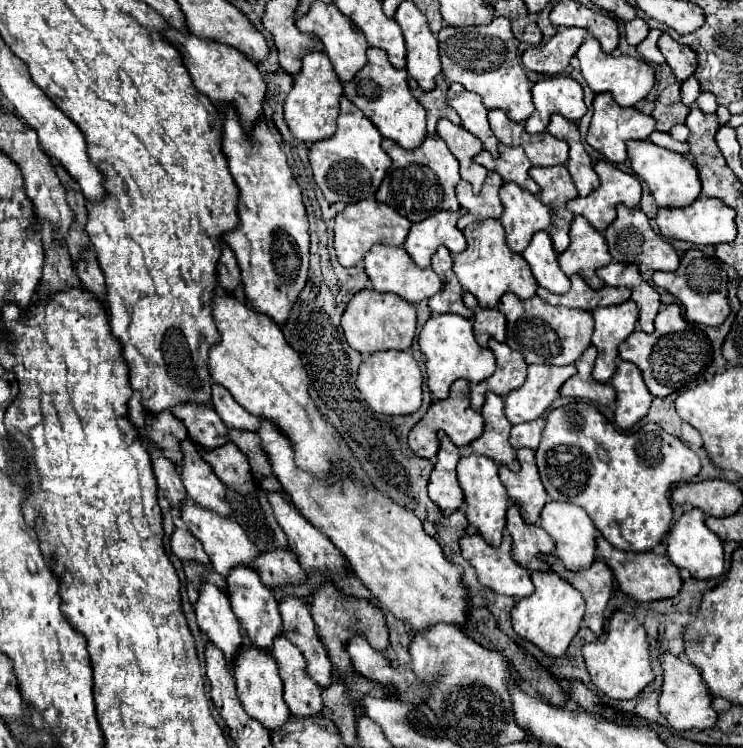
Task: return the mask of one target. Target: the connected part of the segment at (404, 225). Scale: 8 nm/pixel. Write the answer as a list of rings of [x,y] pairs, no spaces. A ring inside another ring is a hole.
[[[360,200],[356,204],[348,204],[336,216],[336,224],[334,224],[334,248],[336,248],[338,262],[350,268],[356,266],[374,244],[402,246],[406,242],[408,230],[410,230],[410,220],[400,216],[392,206],[386,206],[384,202]]]

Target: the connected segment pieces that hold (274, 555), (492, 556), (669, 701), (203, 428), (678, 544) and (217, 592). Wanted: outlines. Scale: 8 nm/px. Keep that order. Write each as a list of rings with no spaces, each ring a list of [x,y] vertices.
[[[290,548],[260,552],[254,560],[254,568],[268,588],[288,582],[302,582],[306,578],[306,572],[300,568],[296,554],[292,554]]]
[[[474,534],[474,536],[464,536],[460,538],[460,548],[462,548],[462,556],[464,560],[470,562],[470,566],[476,570],[476,576],[478,576],[478,582],[498,594],[506,594],[506,596],[512,596],[512,598],[524,598],[528,594],[534,592],[534,584],[530,580],[530,572],[520,566],[512,556],[512,538],[506,534],[502,544],[498,548],[490,546],[484,542],[484,538],[480,534]]]
[[[664,652],[660,656],[662,668],[664,668],[664,684],[662,684],[662,694],[658,700],[660,712],[666,716],[670,726],[674,730],[706,730],[716,726],[716,712],[712,708],[712,696],[696,670],[692,662],[684,656],[674,656],[670,652]]]
[[[184,402],[184,404],[176,404],[172,408],[172,414],[184,422],[184,426],[188,428],[190,440],[202,444],[204,448],[212,450],[212,448],[228,442],[228,438],[226,438],[228,428],[220,420],[220,416],[214,412],[212,406]]]
[[[690,508],[686,510],[680,520],[672,526],[668,538],[668,558],[678,566],[690,572],[692,578],[696,580],[708,580],[708,578],[718,578],[724,572],[724,560],[722,560],[722,542],[712,534],[712,530],[706,528],[704,524],[704,512]]]
[[[204,580],[194,608],[196,608],[200,630],[206,632],[206,636],[220,650],[224,650],[228,660],[232,660],[238,646],[242,644],[240,642],[242,632],[240,632],[240,622],[228,602],[228,594],[224,594],[216,584]]]

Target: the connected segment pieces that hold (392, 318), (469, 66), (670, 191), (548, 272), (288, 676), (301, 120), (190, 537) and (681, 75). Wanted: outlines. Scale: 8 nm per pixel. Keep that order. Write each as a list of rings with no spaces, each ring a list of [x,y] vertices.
[[[360,290],[346,306],[342,314],[342,328],[346,342],[360,354],[372,354],[380,350],[408,350],[416,332],[416,310],[410,302],[396,294],[380,294],[376,290]]]
[[[494,18],[488,26],[468,28],[466,32],[454,26],[446,26],[438,34],[438,44],[442,72],[448,82],[458,82],[466,90],[480,94],[488,110],[500,108],[514,122],[524,122],[534,112],[530,82],[518,62],[508,18]]]
[[[630,140],[626,146],[628,146],[628,158],[630,158],[634,174],[648,184],[648,188],[660,208],[684,208],[698,198],[700,178],[698,178],[696,168],[690,164],[690,160],[686,156],[660,148],[646,140]]]
[[[536,232],[522,256],[530,264],[538,286],[550,290],[552,294],[566,294],[570,290],[570,278],[560,270],[558,252],[552,248],[546,232]]]
[[[284,634],[276,636],[272,654],[280,668],[284,682],[284,700],[292,714],[320,714],[322,712],[322,688],[306,672],[306,660],[300,650],[288,642]]]
[[[324,52],[306,54],[302,70],[294,78],[294,86],[284,100],[284,120],[292,136],[300,142],[318,142],[332,136],[336,132],[340,96],[342,96],[342,82],[338,80],[328,56]]]
[[[184,528],[174,530],[174,534],[170,538],[170,546],[172,546],[172,552],[182,560],[196,560],[202,564],[210,562],[200,540],[196,540],[196,536]]]
[[[668,34],[660,36],[658,46],[660,46],[660,50],[662,50],[664,58],[666,58],[666,64],[672,68],[674,76],[680,82],[688,80],[694,74],[694,70],[696,70],[696,52],[690,46],[676,42]]]

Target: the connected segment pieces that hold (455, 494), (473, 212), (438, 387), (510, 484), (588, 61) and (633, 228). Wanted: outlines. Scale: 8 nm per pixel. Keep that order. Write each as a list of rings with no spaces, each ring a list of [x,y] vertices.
[[[440,432],[438,438],[440,438],[440,452],[436,456],[438,462],[434,464],[434,470],[430,476],[428,496],[434,504],[440,506],[444,516],[450,516],[464,502],[462,488],[458,486],[458,480],[456,480],[456,464],[460,460],[460,454],[458,454],[458,448],[446,438],[444,432]]]
[[[490,172],[480,194],[474,194],[472,186],[468,186],[468,182],[464,182],[464,180],[458,182],[456,198],[458,198],[460,206],[466,210],[466,214],[458,220],[460,230],[466,228],[470,222],[478,222],[478,220],[486,220],[486,218],[500,218],[500,214],[502,214],[502,204],[498,198],[500,186],[502,186],[502,178],[496,172]]]
[[[432,314],[420,332],[420,348],[426,356],[426,374],[430,392],[436,398],[446,398],[454,380],[464,378],[468,382],[482,382],[496,370],[496,360],[490,348],[478,346],[472,332],[472,322],[458,314]]]
[[[522,448],[516,452],[520,460],[520,472],[512,472],[508,466],[500,466],[500,480],[508,490],[508,496],[520,506],[520,514],[524,522],[536,524],[542,508],[548,502],[548,494],[540,482],[536,470],[536,458],[530,448]]]
[[[592,36],[586,42],[582,42],[582,46],[578,48],[576,56],[580,60],[582,76],[588,82],[588,86],[592,88],[592,92],[594,94],[610,92],[618,106],[632,108],[638,100],[646,98],[648,92],[654,86],[656,78],[654,78],[654,68],[650,64],[646,64],[644,60],[632,58],[632,56],[612,56],[612,54],[606,54],[606,52],[602,52],[598,40],[592,38]]]
[[[618,206],[618,218],[604,230],[604,238],[608,242],[608,250],[614,262],[622,264],[636,264],[642,274],[646,272],[674,272],[678,268],[678,254],[670,242],[660,238],[650,222],[648,216],[640,208],[628,208],[628,206]]]

